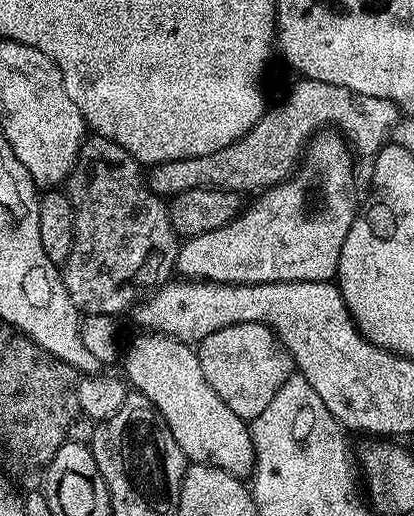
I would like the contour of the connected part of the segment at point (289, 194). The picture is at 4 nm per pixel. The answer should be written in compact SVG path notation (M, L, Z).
M320 132L307 143L303 151L302 161L298 169L291 176L274 186L270 186L263 192L257 193L252 203L250 201L241 209L240 213L232 221L217 230L206 232L195 238L189 238L179 247L174 263L175 269L180 269L185 279L203 280L205 282L225 282L228 286L241 286L242 284L266 284L267 282L330 282L336 277L338 260L342 252L342 244L346 240L346 232L352 226L352 219L358 213L356 202L352 199L352 156L353 151L349 143L337 133L324 134Z

